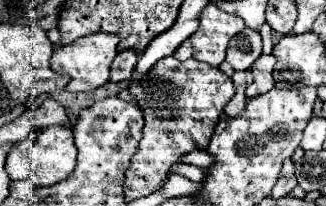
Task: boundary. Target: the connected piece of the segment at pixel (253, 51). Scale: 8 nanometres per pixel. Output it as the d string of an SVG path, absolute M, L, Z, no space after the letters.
M245 27L237 37L229 41L227 47L227 63L235 69L251 69L255 59L261 55L261 35L251 27Z

